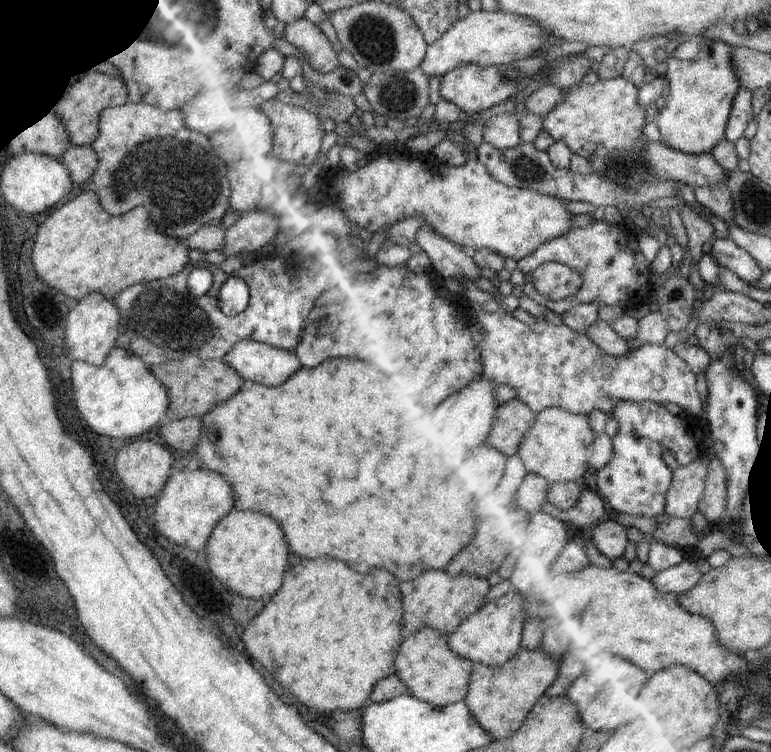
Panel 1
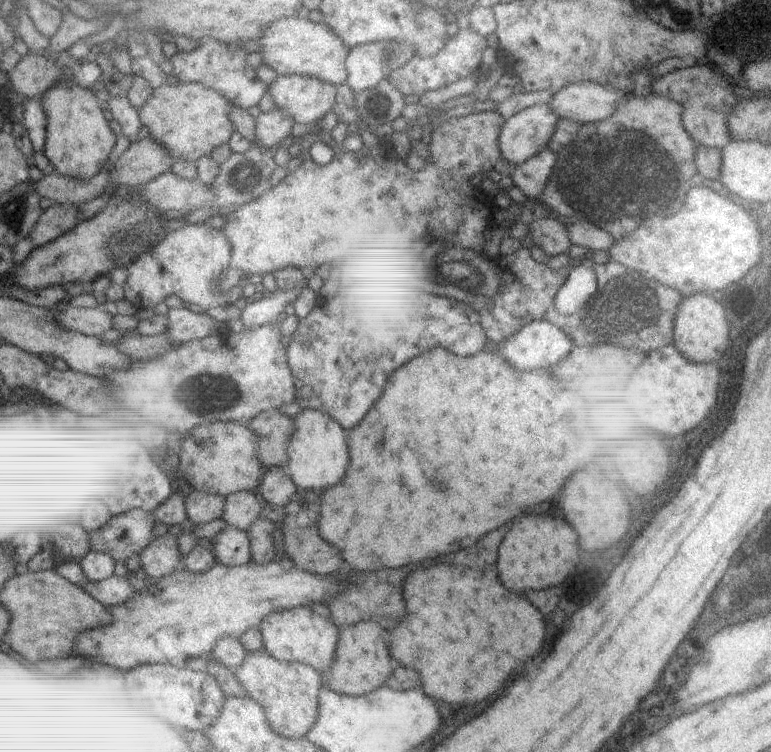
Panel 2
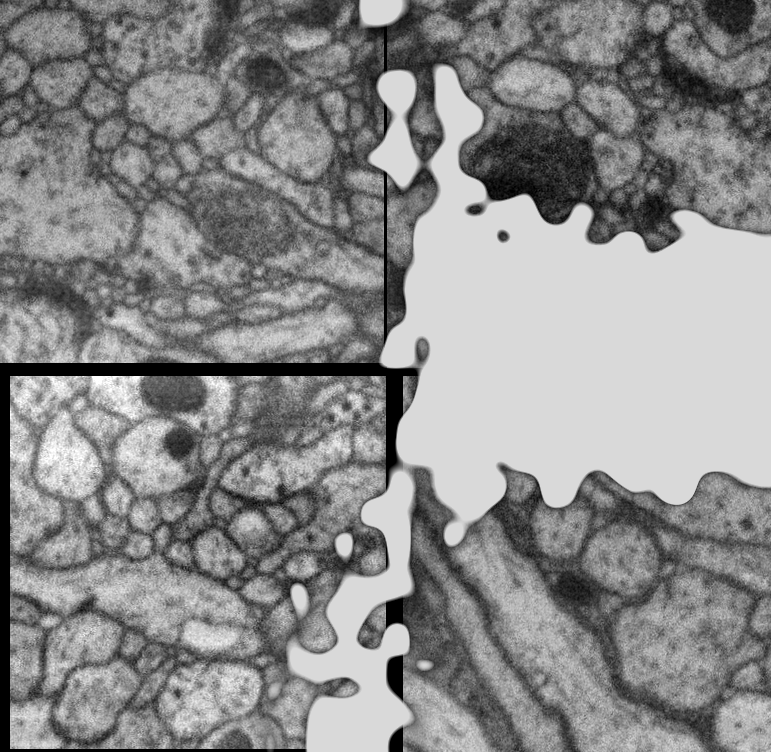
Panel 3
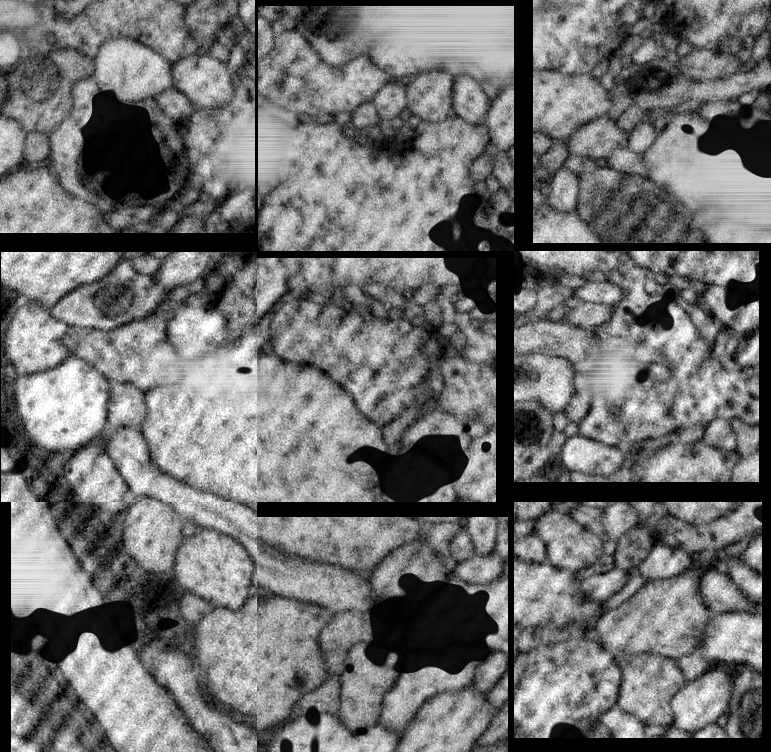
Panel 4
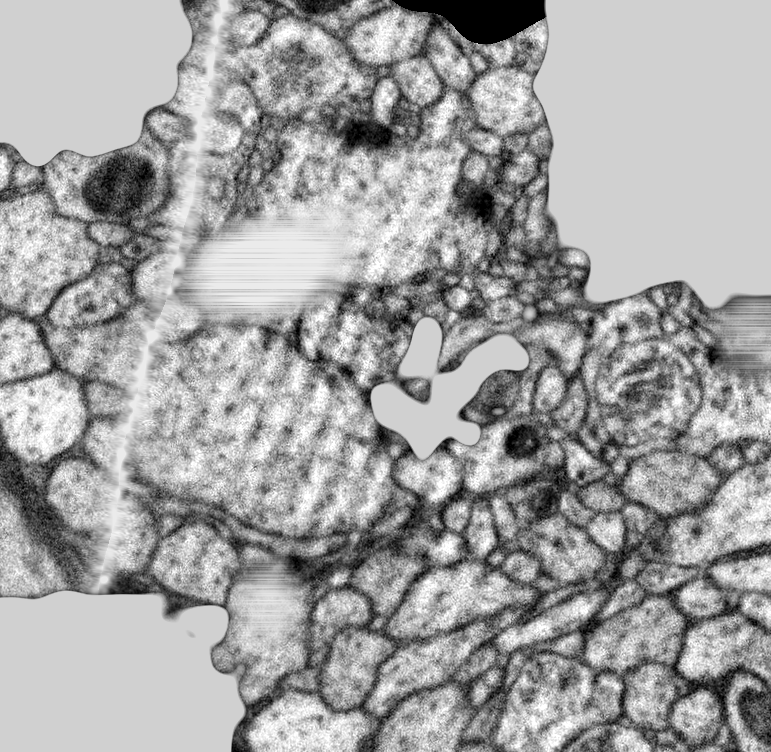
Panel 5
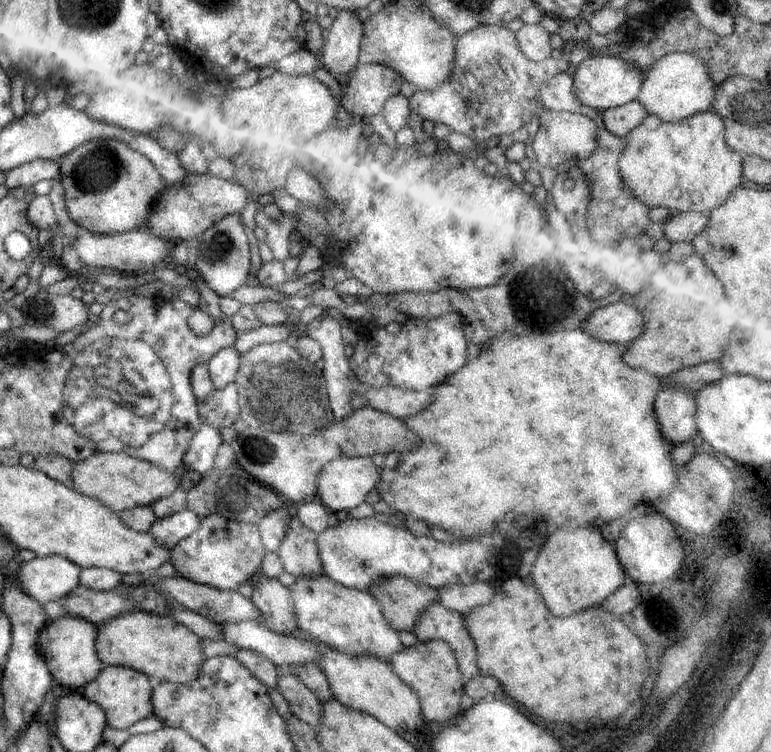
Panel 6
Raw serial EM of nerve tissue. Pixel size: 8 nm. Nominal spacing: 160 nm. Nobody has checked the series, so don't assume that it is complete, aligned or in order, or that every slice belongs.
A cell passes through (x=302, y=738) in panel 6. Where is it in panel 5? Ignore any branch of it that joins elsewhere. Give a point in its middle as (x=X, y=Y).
(x=484, y=718)

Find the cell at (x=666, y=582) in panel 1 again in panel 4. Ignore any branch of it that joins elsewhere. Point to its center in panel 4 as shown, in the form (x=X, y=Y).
(x=599, y=588)

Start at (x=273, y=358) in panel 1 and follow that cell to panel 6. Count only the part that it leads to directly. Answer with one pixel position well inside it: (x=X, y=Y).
(x=620, y=324)

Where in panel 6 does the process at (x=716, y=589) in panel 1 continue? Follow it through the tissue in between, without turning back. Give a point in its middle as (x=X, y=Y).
(x=162, y=649)

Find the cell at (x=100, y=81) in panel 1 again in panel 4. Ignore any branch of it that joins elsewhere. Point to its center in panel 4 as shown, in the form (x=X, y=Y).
(x=42, y=92)

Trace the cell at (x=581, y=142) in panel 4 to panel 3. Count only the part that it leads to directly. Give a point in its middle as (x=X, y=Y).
(x=218, y=136)

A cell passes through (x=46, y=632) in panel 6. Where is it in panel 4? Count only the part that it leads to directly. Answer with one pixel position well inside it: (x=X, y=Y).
(x=735, y=637)

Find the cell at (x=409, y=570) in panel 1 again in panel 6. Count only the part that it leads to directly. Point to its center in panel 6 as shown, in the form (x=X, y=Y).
(x=551, y=428)

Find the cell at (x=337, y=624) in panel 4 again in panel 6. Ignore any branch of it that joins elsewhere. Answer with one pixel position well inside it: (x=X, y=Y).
(x=435, y=623)

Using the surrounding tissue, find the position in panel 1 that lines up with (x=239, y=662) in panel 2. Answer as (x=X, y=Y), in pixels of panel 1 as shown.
(x=537, y=670)

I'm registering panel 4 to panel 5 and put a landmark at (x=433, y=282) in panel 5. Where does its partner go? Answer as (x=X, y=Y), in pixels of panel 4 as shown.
(x=413, y=296)

